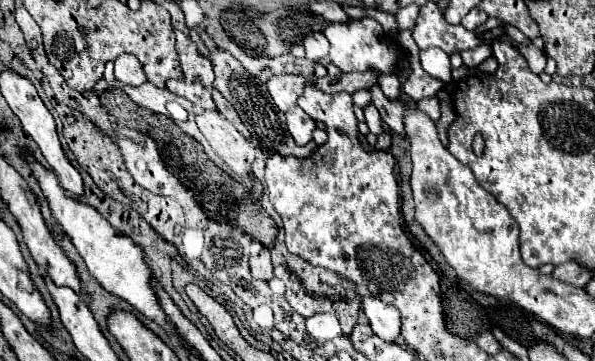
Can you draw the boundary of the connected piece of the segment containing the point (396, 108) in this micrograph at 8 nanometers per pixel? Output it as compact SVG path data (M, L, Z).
M377 84L371 88L371 102L377 106L381 120L391 128L391 132L399 134L401 138L407 138L405 126L403 126L403 114L405 114L403 102L401 100L395 100L395 102L387 100Z

